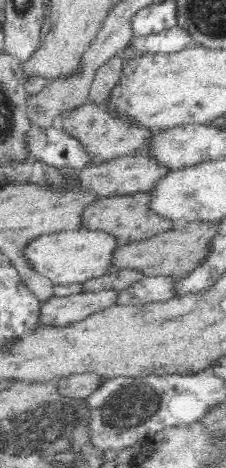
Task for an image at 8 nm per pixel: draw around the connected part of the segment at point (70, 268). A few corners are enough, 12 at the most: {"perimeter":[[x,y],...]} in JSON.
{"perimeter":[[83,228],[37,238],[27,257],[54,285],[109,274],[116,234]]}

